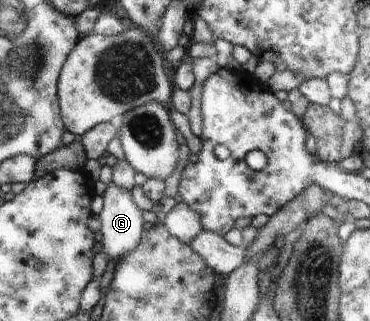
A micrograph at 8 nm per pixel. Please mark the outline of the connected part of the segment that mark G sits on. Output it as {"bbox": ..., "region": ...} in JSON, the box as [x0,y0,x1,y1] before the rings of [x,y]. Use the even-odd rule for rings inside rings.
{"bbox":[98,182,142,260],"region":[[[113,182],[103,194],[103,208],[98,215],[101,222],[101,246],[109,260],[121,260],[138,246],[142,234],[142,211],[134,204],[131,191]]]}

